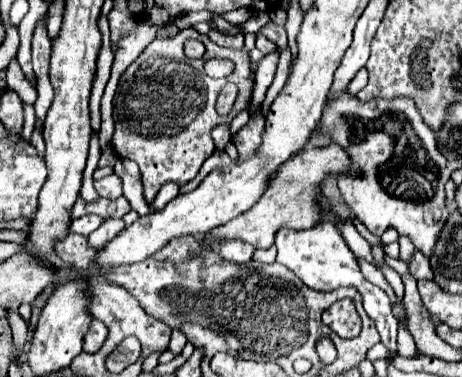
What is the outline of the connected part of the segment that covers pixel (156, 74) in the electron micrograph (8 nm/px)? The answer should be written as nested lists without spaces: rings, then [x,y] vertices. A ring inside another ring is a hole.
[[[194,28],[180,30],[174,38],[150,42],[148,48],[138,56],[138,60],[128,66],[128,70],[120,78],[114,96],[116,130],[112,136],[112,148],[118,152],[118,156],[132,158],[140,166],[144,198],[148,204],[154,200],[162,184],[176,182],[178,186],[184,186],[198,174],[202,162],[216,150],[210,134],[212,128],[218,124],[232,122],[232,118],[250,104],[254,86],[256,82],[252,80],[250,58],[246,50],[222,48],[214,44],[208,36],[196,32]],[[188,38],[204,42],[206,46],[204,58],[232,60],[234,72],[228,78],[220,80],[210,78],[204,72],[202,58],[194,60],[194,64],[192,60],[186,58],[184,42]],[[226,82],[238,84],[238,98],[228,116],[218,116],[216,98],[218,90],[222,90]]]

